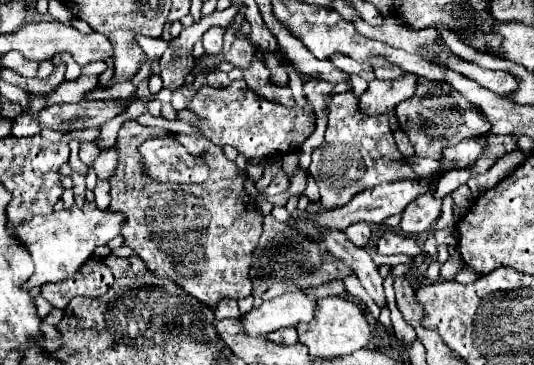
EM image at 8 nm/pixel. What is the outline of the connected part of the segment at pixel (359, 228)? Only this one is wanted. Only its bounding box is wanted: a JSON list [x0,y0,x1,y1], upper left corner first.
[344,223,372,247]

